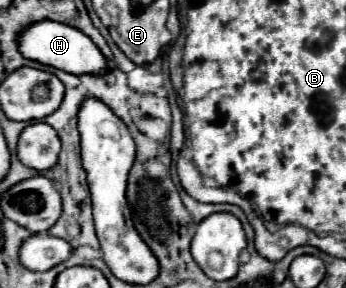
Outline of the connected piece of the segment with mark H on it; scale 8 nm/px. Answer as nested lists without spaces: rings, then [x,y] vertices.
[[[37,21],[31,23],[29,27],[25,27],[25,31],[21,31],[21,35],[17,37],[19,43],[19,51],[23,57],[39,61],[43,65],[67,71],[67,73],[93,73],[93,75],[105,75],[109,71],[107,67],[107,59],[101,55],[101,51],[95,47],[95,43],[81,33],[79,29],[65,25],[65,23],[57,23],[57,21]]]

